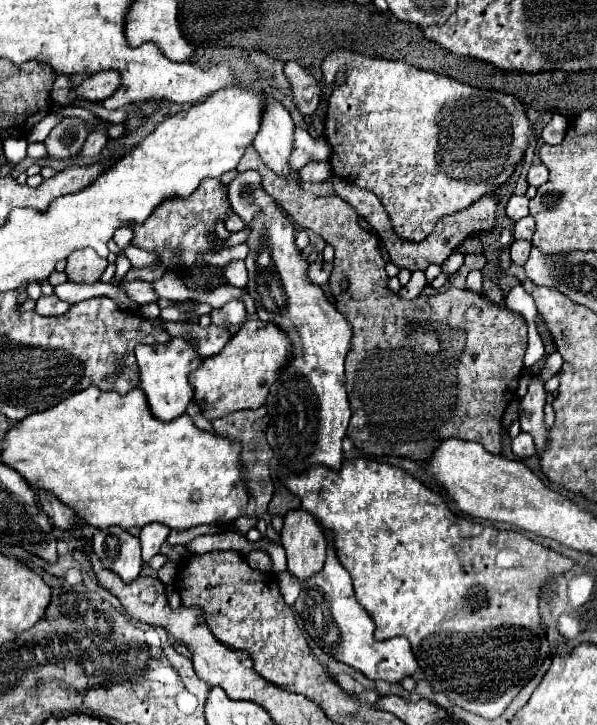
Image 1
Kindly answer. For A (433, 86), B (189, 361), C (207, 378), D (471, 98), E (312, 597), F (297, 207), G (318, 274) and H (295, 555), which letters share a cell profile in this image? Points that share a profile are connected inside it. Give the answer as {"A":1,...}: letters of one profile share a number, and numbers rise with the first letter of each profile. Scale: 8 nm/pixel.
{"A":1,"B":2,"C":3,"D":1,"E":4,"F":5,"G":6,"H":7}

